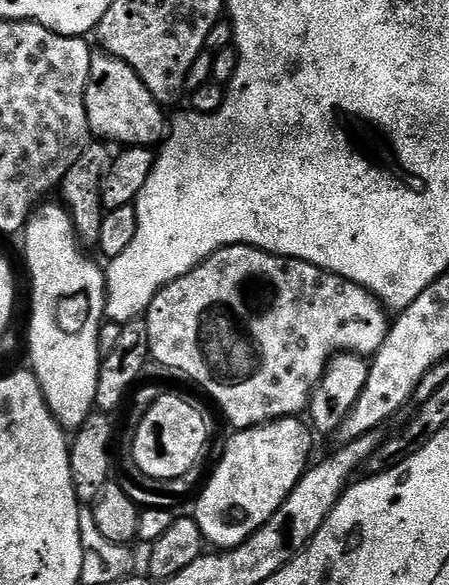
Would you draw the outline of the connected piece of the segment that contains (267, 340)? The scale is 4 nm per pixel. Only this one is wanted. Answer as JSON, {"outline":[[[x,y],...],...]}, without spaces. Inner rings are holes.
{"outline":[[[226,246],[218,250],[208,260],[204,260],[192,272],[188,272],[180,280],[168,284],[152,300],[146,309],[144,320],[148,324],[148,340],[150,356],[156,363],[167,366],[170,370],[179,370],[186,378],[191,378],[202,390],[207,390],[214,397],[214,402],[226,413],[228,421],[234,425],[235,431],[252,430],[256,426],[265,426],[267,422],[275,422],[278,418],[292,418],[301,415],[310,405],[310,398],[320,380],[326,374],[326,366],[335,354],[356,354],[372,356],[384,344],[386,334],[390,331],[391,319],[386,318],[387,311],[381,302],[362,286],[349,282],[339,274],[322,270],[318,266],[308,264],[295,258],[281,258],[278,254],[270,254],[266,250],[257,250],[255,246]]]}

